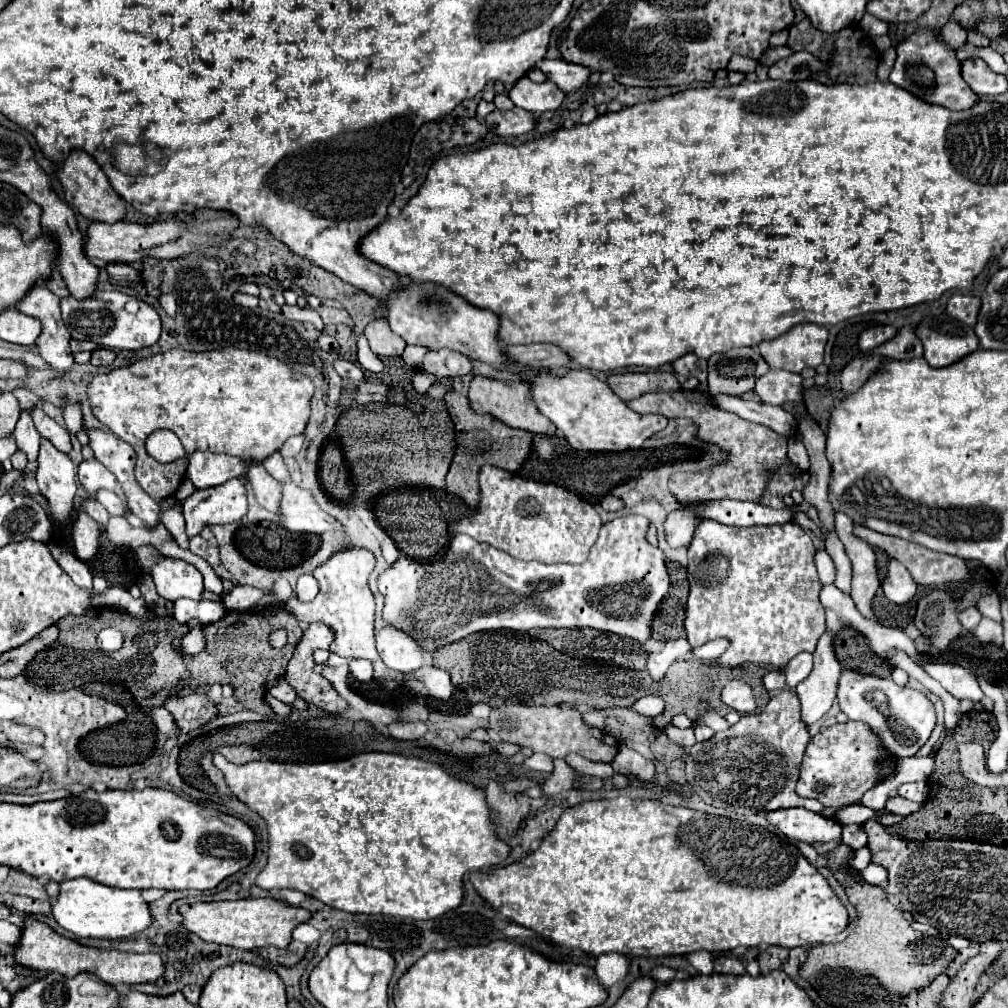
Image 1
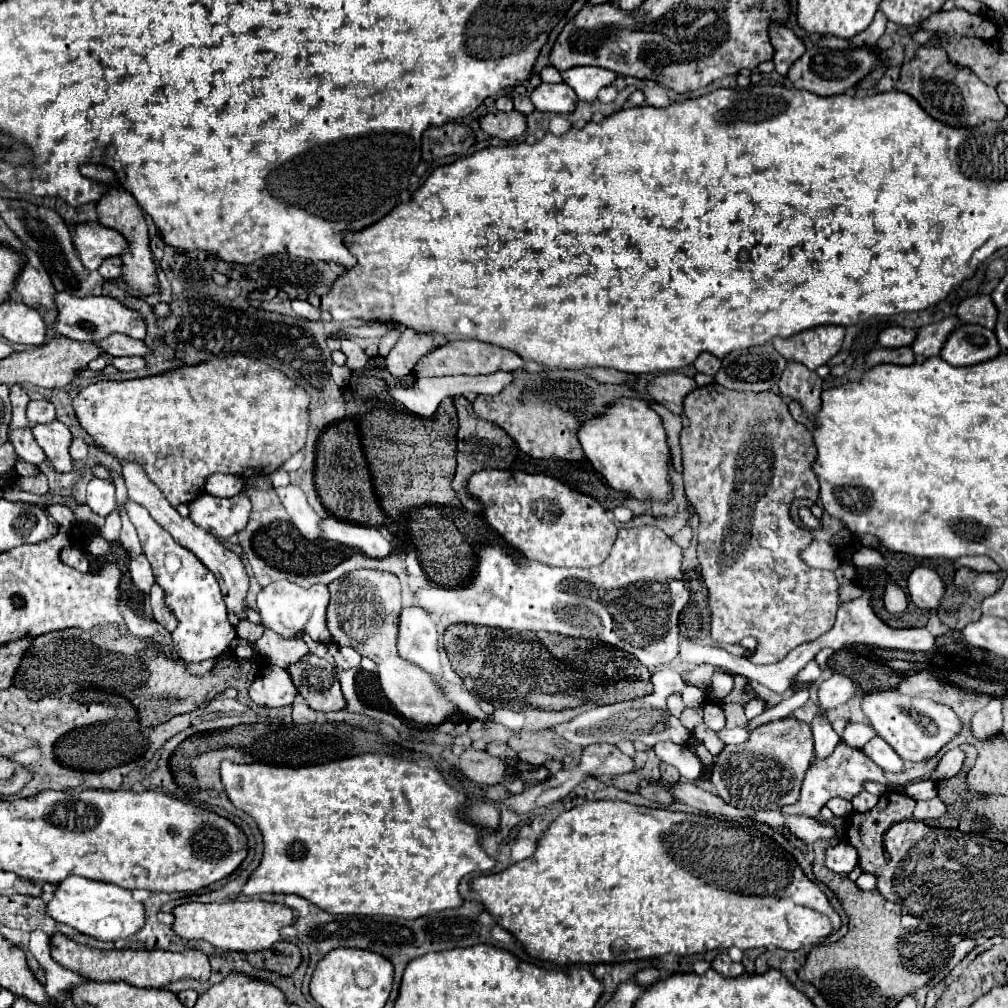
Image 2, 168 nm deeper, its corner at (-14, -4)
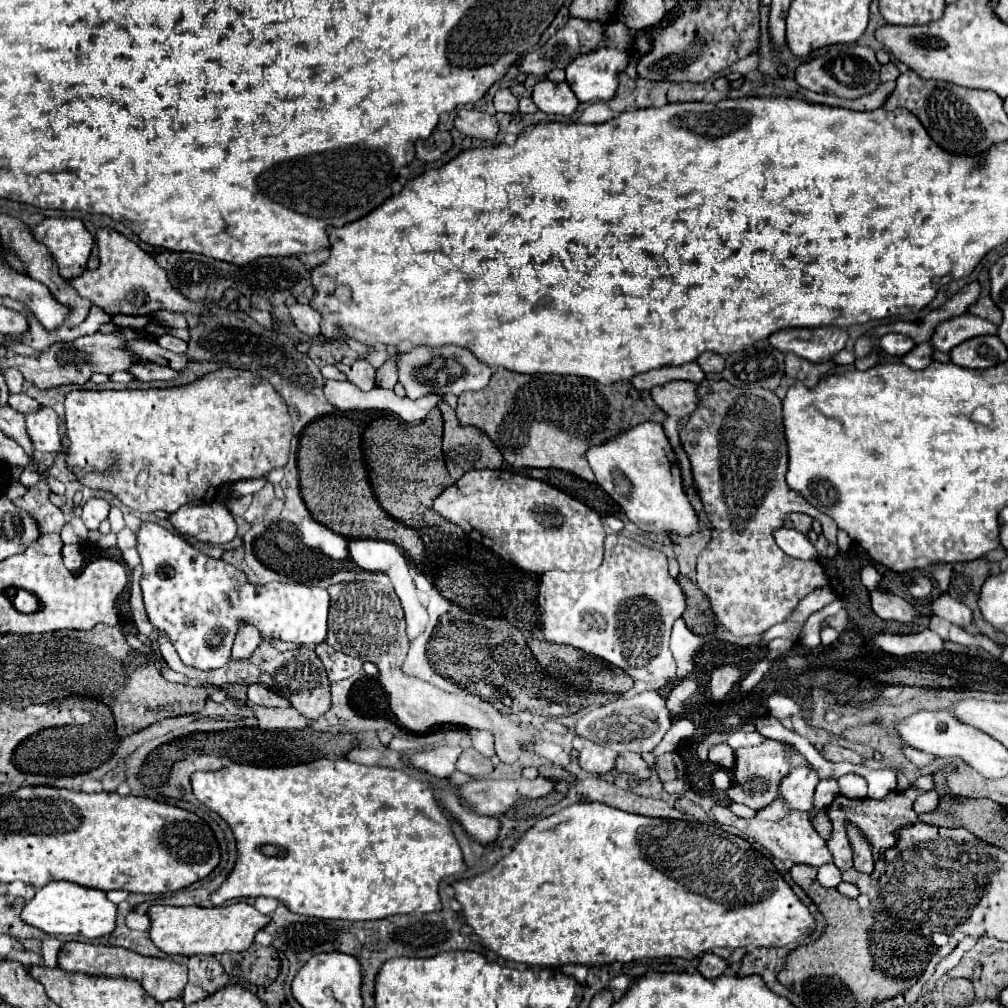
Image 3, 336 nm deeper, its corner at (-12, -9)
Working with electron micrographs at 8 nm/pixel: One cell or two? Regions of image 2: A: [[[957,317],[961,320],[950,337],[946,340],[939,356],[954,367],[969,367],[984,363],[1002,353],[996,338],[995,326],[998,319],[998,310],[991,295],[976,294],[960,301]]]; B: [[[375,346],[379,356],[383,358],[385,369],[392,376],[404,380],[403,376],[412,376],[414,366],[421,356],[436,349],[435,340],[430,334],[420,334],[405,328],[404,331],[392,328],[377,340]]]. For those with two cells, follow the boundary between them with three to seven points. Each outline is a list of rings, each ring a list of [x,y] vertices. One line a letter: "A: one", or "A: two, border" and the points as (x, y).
A: two, border (961, 323), (977, 323), (994, 329)
B: two, border (401, 331), (395, 344), (383, 359)

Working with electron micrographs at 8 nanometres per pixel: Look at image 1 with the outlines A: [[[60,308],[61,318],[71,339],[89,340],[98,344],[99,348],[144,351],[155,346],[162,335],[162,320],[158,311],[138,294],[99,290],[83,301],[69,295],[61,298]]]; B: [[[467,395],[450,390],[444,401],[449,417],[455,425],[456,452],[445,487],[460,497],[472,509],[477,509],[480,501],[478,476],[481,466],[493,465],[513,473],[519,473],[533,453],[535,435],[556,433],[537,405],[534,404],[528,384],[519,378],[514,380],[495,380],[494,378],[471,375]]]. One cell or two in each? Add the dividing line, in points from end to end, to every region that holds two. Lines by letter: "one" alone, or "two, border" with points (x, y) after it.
A: one
B: two, border (467, 395), (469, 405), (475, 411), (490, 413), (503, 423), (525, 429), (534, 435)

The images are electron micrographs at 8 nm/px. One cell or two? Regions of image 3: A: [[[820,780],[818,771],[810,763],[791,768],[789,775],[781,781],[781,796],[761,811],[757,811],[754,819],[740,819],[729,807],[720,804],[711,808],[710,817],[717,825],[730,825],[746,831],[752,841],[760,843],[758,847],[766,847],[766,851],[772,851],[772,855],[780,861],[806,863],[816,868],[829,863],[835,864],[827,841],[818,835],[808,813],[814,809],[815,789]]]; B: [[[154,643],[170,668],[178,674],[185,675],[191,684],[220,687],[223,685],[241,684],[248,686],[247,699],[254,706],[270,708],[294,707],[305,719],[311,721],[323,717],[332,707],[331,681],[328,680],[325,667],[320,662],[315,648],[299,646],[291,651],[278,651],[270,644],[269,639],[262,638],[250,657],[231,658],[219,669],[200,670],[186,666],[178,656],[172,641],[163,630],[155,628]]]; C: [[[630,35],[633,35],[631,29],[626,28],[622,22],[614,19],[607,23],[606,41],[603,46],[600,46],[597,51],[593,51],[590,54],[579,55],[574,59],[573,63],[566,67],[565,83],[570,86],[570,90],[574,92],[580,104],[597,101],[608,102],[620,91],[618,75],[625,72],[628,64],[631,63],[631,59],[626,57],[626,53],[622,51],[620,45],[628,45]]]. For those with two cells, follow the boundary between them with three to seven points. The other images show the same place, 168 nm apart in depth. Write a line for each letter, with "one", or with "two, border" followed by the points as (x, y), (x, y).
A: two, border (778, 800), (783, 799), (795, 809), (807, 812)
B: two, border (248, 686), (253, 683), (268, 686), (283, 696), (291, 705)
C: one

